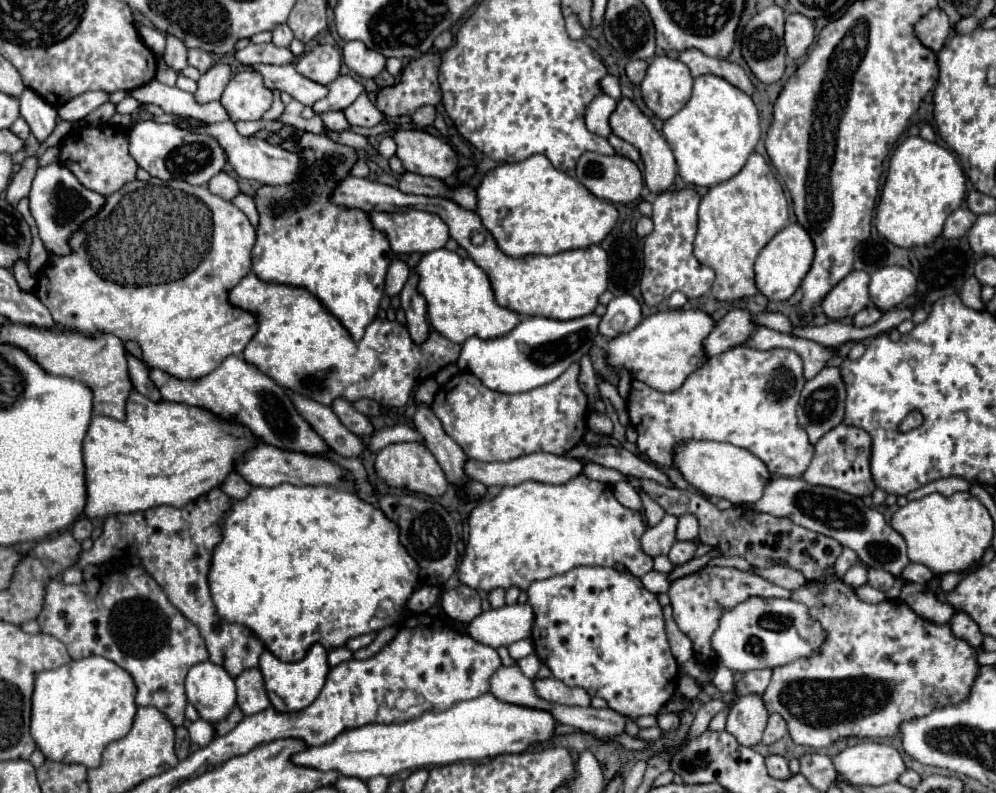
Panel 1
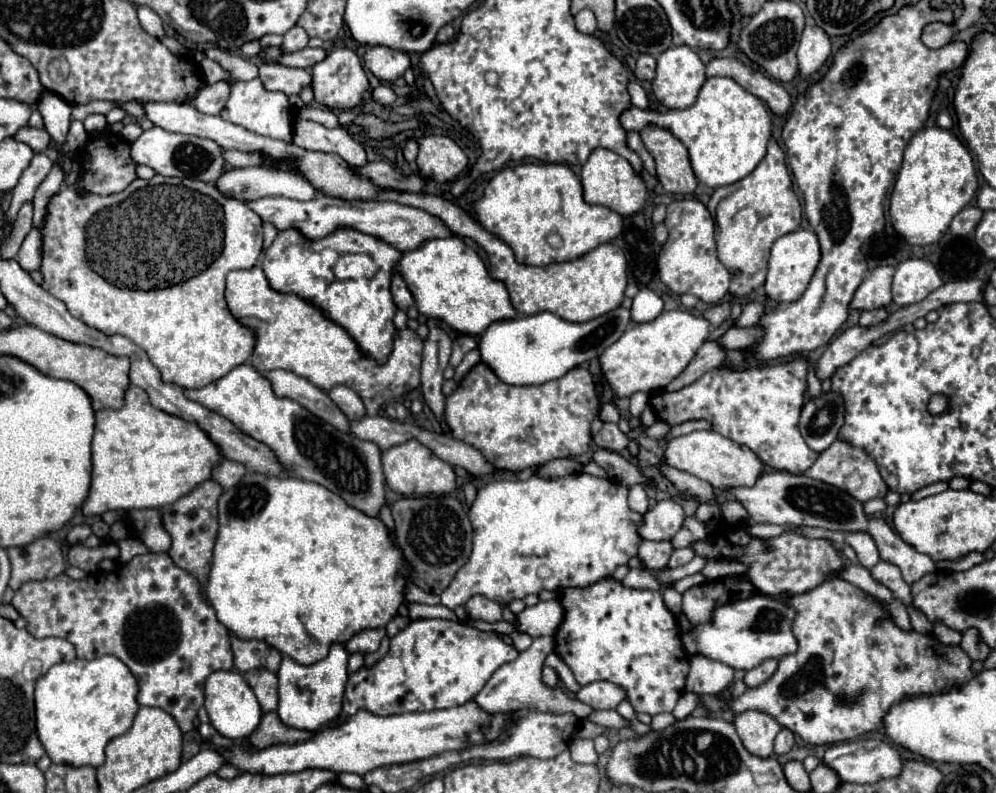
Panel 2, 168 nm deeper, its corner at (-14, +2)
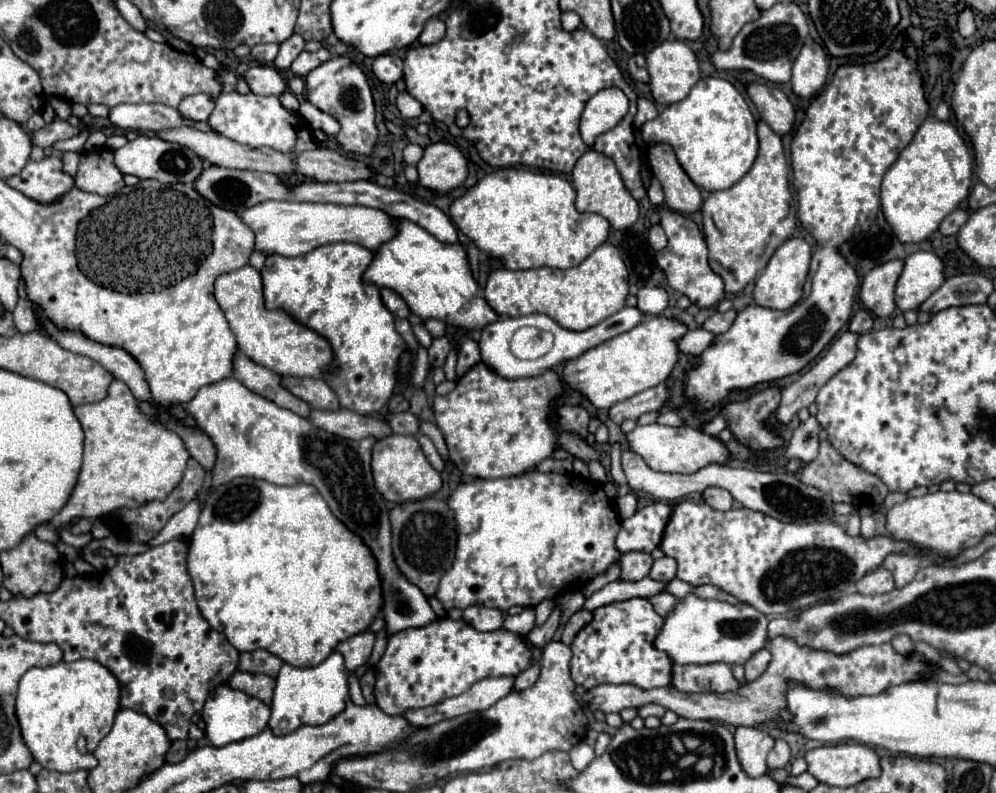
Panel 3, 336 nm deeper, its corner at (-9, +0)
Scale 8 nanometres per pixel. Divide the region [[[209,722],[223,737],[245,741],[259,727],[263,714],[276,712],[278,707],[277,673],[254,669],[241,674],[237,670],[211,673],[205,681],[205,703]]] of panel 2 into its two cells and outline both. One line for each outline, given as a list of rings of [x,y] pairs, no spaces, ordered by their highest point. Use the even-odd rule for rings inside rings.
[[[254,669],[246,671],[243,679],[250,685],[254,695],[260,702],[263,714],[276,712],[278,707],[278,678],[277,673],[268,669]]]
[[[237,670],[211,673],[205,681],[205,703],[209,722],[223,737],[235,741],[245,741],[259,727],[263,712],[260,702],[250,685],[246,684],[243,674]]]

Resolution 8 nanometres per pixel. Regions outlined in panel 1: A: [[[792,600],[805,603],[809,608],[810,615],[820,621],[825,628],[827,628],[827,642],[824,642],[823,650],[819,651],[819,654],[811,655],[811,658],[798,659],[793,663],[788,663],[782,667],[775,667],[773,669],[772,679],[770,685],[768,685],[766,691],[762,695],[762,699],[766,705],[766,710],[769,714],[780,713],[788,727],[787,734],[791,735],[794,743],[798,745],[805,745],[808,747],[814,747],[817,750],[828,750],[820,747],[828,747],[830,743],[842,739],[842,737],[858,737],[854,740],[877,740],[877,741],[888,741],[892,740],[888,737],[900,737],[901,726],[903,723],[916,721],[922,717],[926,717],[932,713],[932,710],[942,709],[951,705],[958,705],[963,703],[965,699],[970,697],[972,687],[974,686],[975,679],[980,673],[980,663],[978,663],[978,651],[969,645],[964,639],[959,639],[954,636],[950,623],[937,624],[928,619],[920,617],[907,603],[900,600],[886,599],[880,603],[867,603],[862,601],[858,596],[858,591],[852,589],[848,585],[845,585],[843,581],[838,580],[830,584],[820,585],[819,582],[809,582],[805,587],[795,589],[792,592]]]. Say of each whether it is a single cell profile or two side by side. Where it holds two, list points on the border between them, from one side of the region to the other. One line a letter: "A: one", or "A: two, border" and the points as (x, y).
A: one

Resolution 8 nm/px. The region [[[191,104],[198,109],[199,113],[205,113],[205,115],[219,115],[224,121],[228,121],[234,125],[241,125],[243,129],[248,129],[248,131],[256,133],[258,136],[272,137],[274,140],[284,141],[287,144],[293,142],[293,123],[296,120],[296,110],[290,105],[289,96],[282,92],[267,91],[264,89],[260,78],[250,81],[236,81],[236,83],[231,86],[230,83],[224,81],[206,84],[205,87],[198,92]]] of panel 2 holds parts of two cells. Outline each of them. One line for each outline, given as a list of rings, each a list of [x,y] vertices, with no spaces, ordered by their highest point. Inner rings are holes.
[[[260,78],[250,81],[236,81],[231,85],[230,96],[223,106],[219,116],[234,125],[241,125],[258,136],[272,137],[274,140],[293,142],[293,123],[296,120],[296,110],[289,103],[289,96],[282,92],[272,92],[264,89]]]
[[[220,81],[218,83],[206,84],[196,95],[192,106],[198,109],[199,113],[205,115],[219,115],[222,108],[226,105],[227,98],[230,96],[230,83]]]

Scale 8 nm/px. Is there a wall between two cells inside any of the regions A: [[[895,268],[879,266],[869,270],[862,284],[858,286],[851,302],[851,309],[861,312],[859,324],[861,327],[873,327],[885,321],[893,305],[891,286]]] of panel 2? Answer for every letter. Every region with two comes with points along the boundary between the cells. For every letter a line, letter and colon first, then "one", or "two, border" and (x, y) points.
A: two, border (888, 309), (886, 307), (879, 307), (860, 311)

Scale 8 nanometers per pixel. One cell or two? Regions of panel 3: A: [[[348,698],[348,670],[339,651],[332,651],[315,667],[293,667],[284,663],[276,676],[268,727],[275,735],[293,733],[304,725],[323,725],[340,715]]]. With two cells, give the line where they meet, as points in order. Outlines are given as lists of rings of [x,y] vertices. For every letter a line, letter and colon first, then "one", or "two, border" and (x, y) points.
A: one

